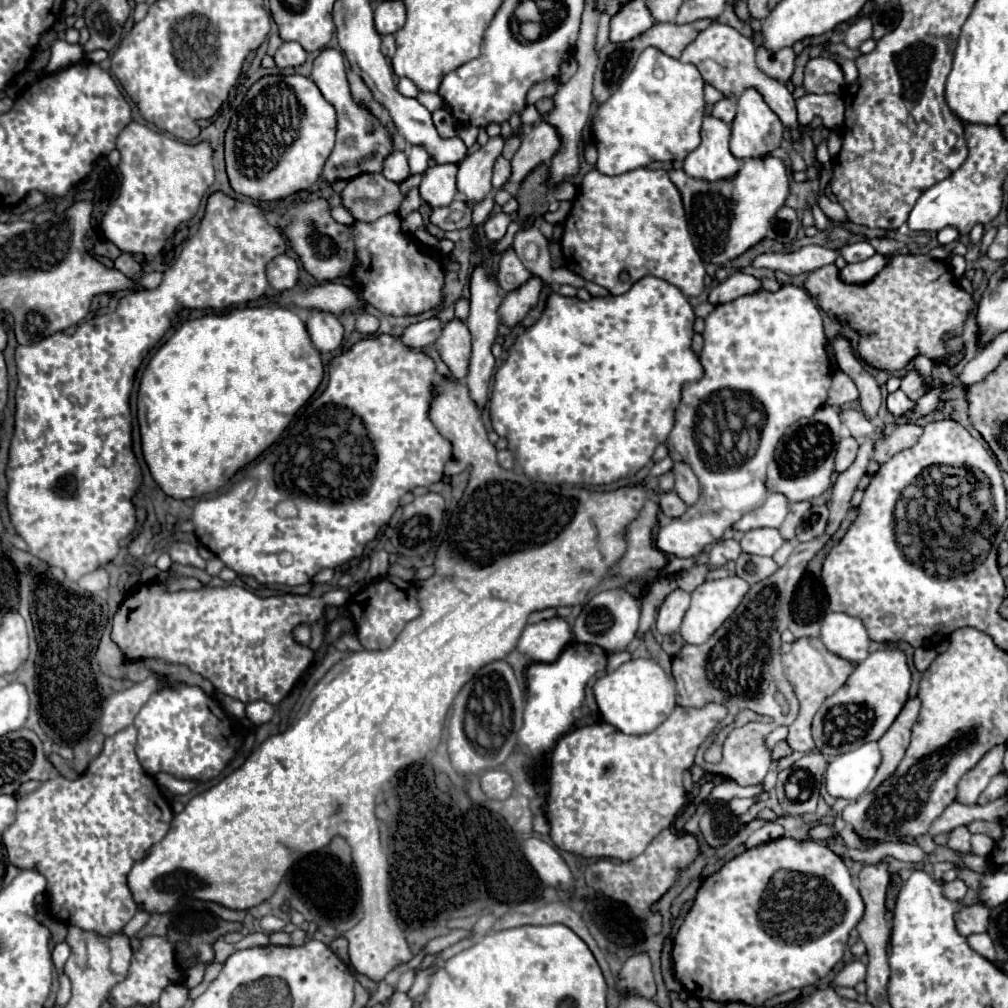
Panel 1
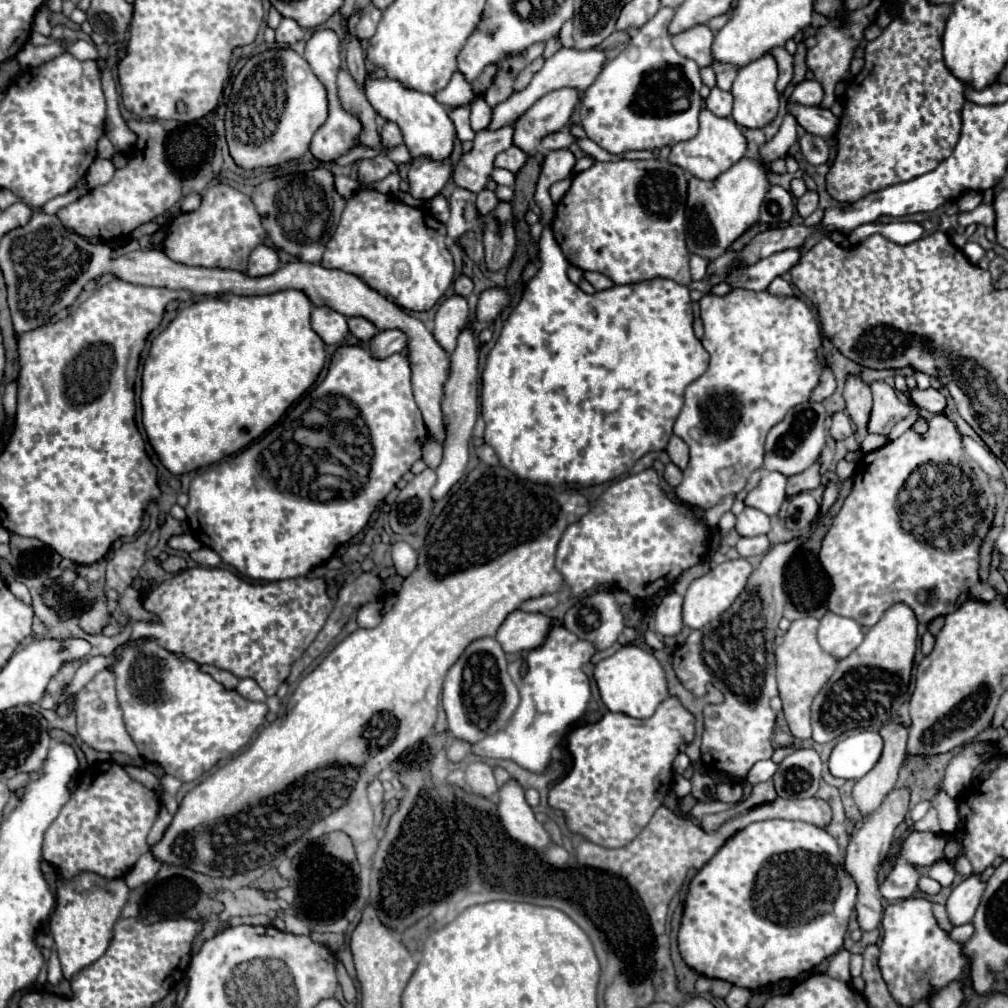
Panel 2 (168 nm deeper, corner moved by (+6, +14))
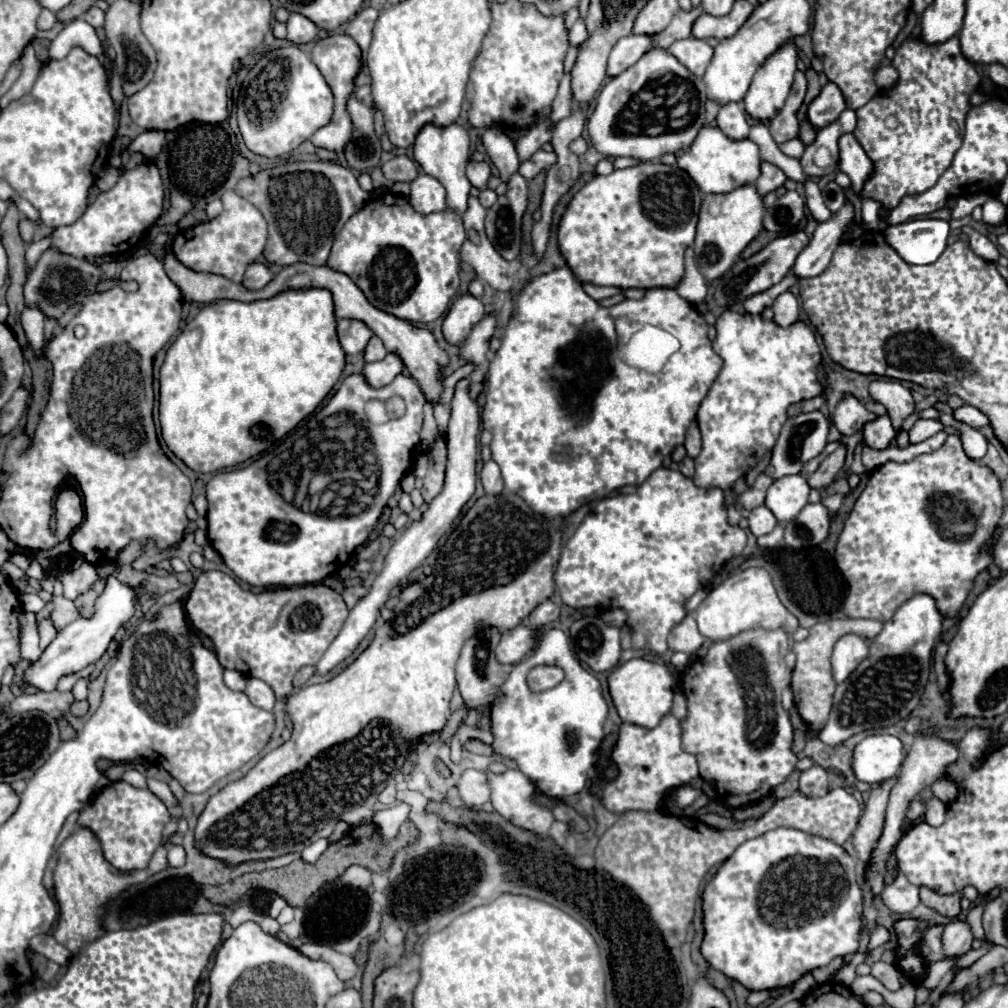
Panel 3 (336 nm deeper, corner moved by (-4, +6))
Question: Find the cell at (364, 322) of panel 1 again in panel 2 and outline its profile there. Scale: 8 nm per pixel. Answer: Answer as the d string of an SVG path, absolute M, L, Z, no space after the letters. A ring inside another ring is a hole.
M352 316L352 318L348 318L348 326L350 326L350 332L352 332L360 342L370 340L370 338L378 332L378 328L376 328L370 320L360 318L360 316Z

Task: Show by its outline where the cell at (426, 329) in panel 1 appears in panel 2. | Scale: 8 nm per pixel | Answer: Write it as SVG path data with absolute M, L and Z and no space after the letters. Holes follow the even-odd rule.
M392 328L392 330L380 330L370 342L368 342L368 348L378 356L378 358L386 358L394 352L404 352L408 346L408 336L398 330L398 328Z

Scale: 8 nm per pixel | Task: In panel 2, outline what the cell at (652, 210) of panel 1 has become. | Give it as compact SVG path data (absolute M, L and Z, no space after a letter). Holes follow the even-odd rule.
M616 160L594 162L588 170L574 176L570 190L556 206L552 232L566 260L580 270L606 274L614 284L632 284L654 276L670 278L682 286L692 282L690 252L686 248L684 208L686 208L688 174L664 160Z

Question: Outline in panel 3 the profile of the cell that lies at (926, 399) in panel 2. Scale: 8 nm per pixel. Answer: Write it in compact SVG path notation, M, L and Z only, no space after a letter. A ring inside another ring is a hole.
M962 406L962 408L954 410L954 418L970 424L972 428L982 428L982 426L988 426L990 424L988 416L984 416L984 412L980 412L974 406Z

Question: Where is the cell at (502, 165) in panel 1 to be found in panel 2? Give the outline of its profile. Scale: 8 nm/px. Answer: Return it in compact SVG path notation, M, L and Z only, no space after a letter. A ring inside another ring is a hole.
M510 146L508 150L500 152L500 154L494 158L494 168L506 168L506 170L510 170L510 172L516 174L516 172L524 166L526 158L528 158L528 156L526 156L520 148Z

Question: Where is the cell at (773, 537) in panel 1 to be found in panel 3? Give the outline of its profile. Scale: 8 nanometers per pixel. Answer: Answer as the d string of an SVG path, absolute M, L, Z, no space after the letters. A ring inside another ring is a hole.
M758 506L750 512L748 522L750 522L750 532L758 538L758 536L772 532L778 520L776 520L776 516L772 516L772 512L766 506Z

